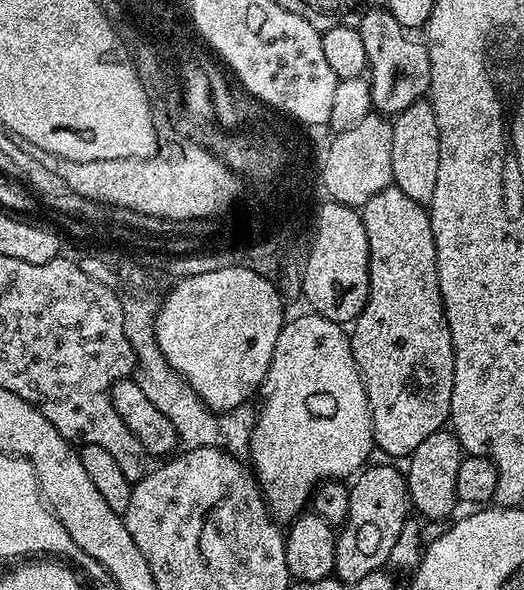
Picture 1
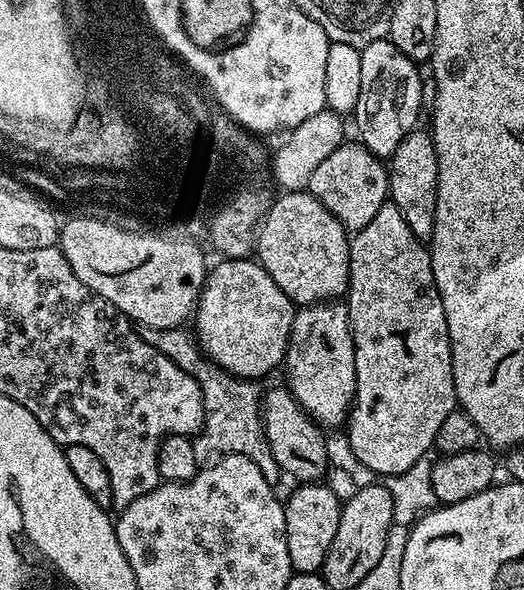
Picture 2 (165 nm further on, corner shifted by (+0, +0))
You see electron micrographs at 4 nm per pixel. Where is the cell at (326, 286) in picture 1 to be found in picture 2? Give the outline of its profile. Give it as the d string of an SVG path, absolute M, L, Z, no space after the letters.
M304 190L277 195L254 236L255 259L296 306L332 302L347 293L349 247L349 233Z

